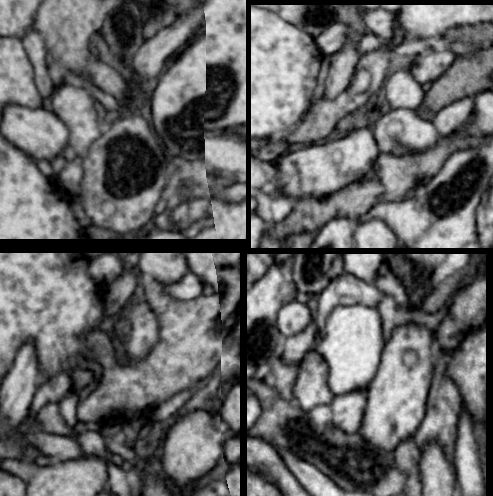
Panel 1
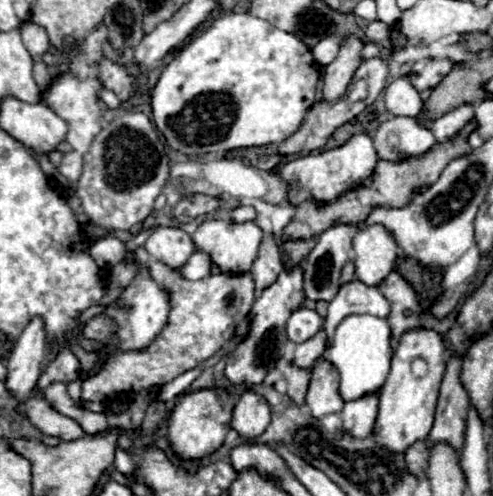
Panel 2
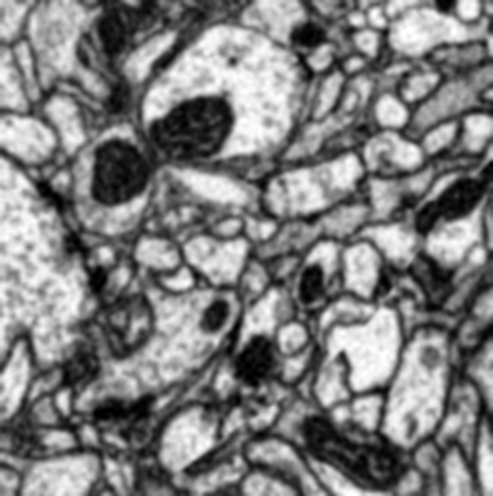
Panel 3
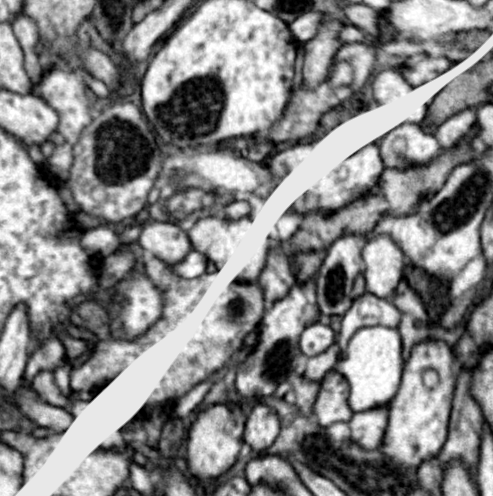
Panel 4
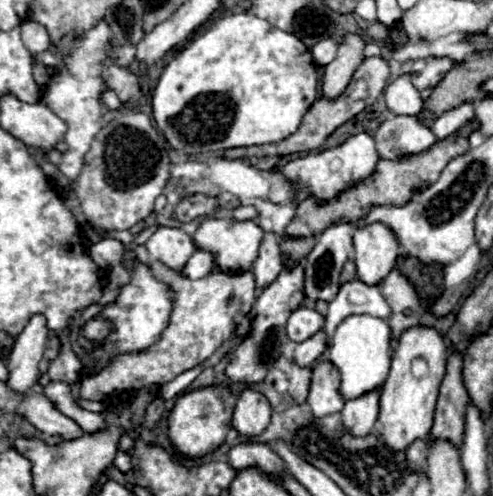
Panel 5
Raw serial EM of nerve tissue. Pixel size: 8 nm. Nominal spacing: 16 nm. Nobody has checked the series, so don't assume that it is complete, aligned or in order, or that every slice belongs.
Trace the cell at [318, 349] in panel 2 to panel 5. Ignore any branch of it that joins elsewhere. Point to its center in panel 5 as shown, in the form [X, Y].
[307, 352]

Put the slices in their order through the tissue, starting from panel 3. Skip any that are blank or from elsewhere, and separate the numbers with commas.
3, 1, 4, 2, 5

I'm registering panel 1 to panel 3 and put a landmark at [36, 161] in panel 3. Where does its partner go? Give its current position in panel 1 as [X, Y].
[47, 155]

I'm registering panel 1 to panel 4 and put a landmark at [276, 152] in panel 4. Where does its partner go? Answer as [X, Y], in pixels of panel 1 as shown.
[288, 152]

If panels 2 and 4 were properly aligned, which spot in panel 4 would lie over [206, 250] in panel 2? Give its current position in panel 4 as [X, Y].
[203, 247]

